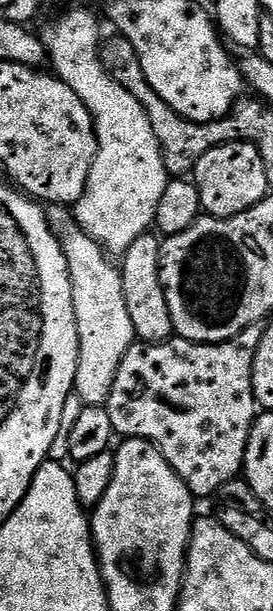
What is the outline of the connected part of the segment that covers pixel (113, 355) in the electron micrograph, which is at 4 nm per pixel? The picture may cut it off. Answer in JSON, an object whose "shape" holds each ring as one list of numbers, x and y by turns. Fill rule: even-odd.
{"shape":[[46,204,44,211,48,226,64,250,72,282,72,302,76,310,80,342,74,392,83,405,102,406,110,396,112,382,116,378,116,370,120,370,124,354,128,354,128,350,136,343,132,318,128,315,127,304,124,303,122,273,116,267,115,261,84,234,84,230,74,221,74,213,69,207]]}

